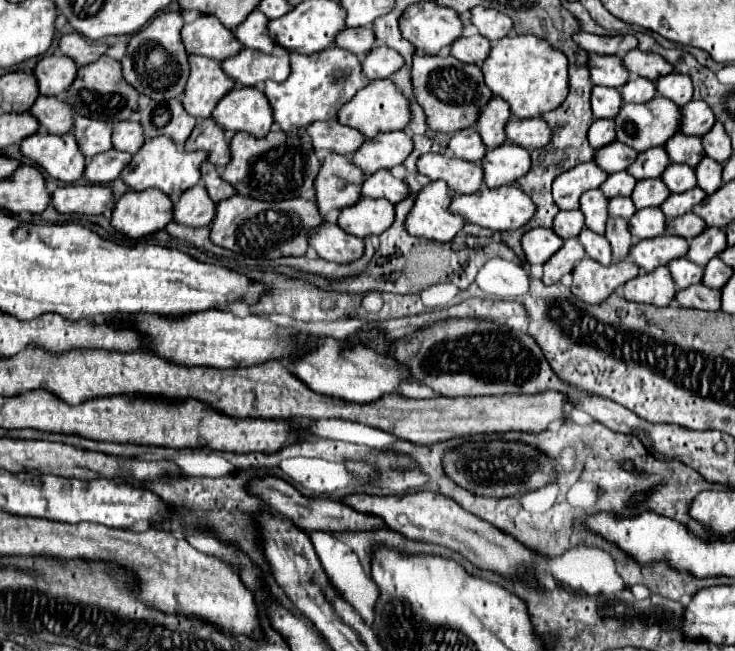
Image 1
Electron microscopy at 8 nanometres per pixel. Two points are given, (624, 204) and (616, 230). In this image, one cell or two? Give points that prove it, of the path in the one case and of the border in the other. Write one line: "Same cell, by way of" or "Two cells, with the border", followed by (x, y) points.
Two cells, with the border (608, 217), (623, 218), (624, 220), (628, 220)

